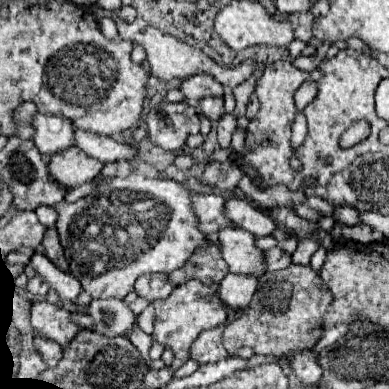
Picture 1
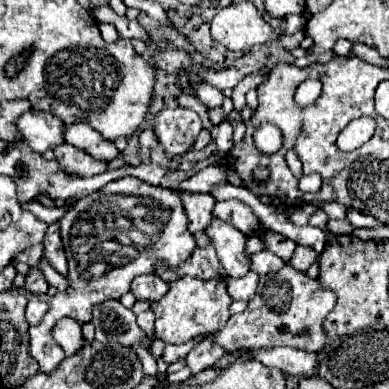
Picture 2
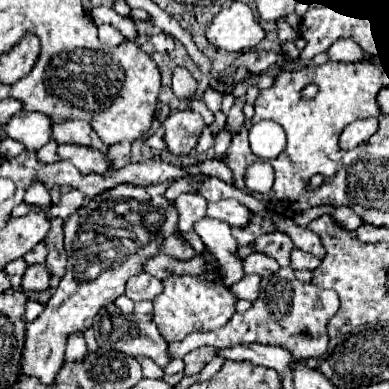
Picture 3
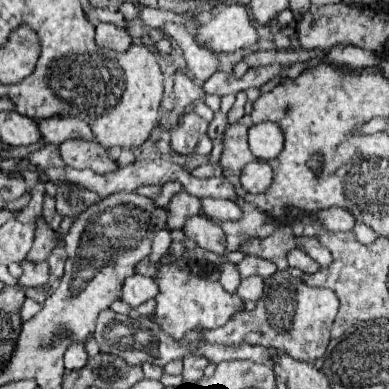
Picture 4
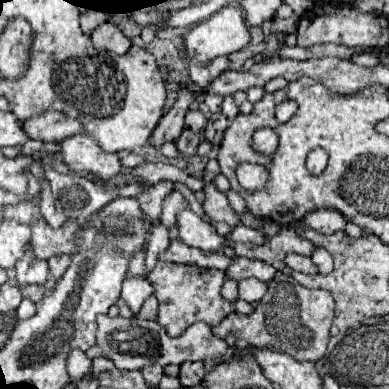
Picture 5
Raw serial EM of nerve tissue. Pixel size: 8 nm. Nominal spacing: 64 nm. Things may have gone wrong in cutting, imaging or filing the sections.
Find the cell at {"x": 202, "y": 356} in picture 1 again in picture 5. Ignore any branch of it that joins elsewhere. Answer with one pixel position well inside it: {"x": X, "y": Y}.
{"x": 192, "y": 373}

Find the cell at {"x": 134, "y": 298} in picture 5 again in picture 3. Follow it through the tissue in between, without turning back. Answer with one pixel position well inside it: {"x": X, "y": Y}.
{"x": 143, "y": 288}

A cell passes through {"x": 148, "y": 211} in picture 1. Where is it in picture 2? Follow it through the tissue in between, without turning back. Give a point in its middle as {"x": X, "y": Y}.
{"x": 123, "y": 232}

